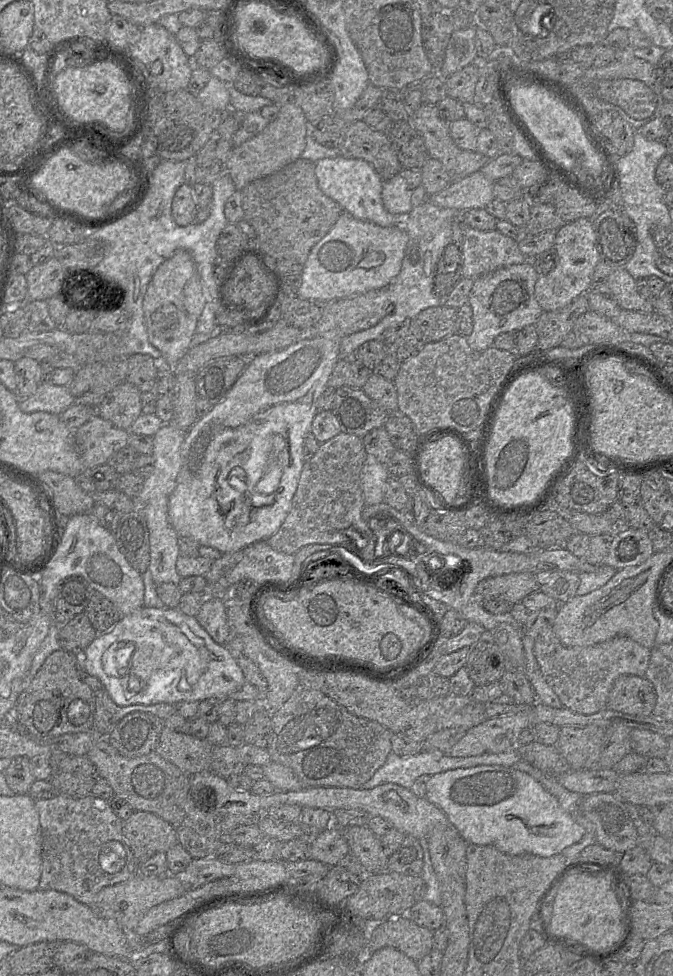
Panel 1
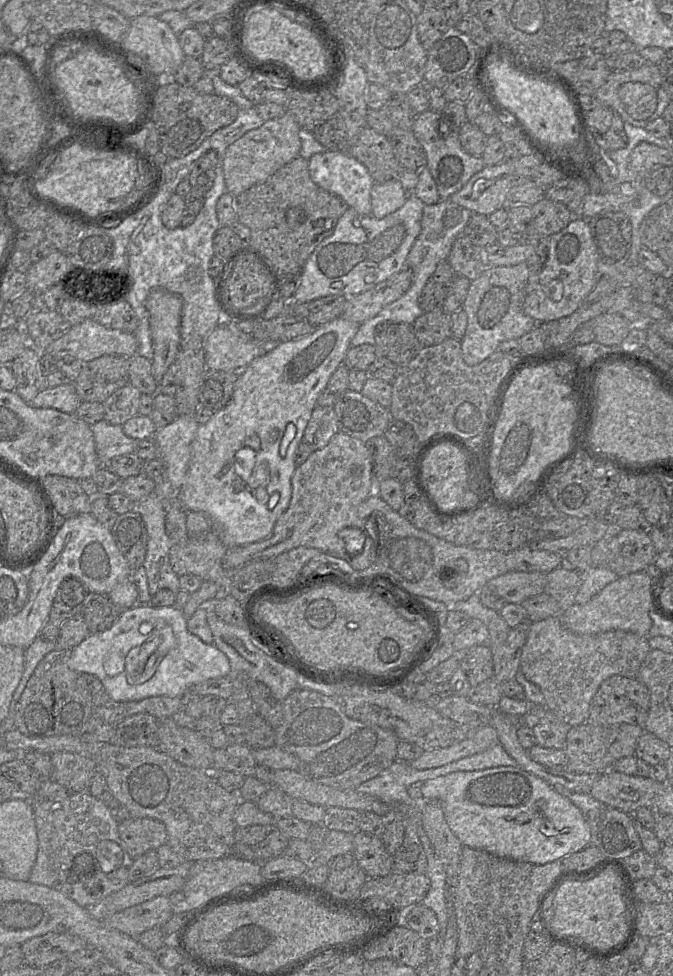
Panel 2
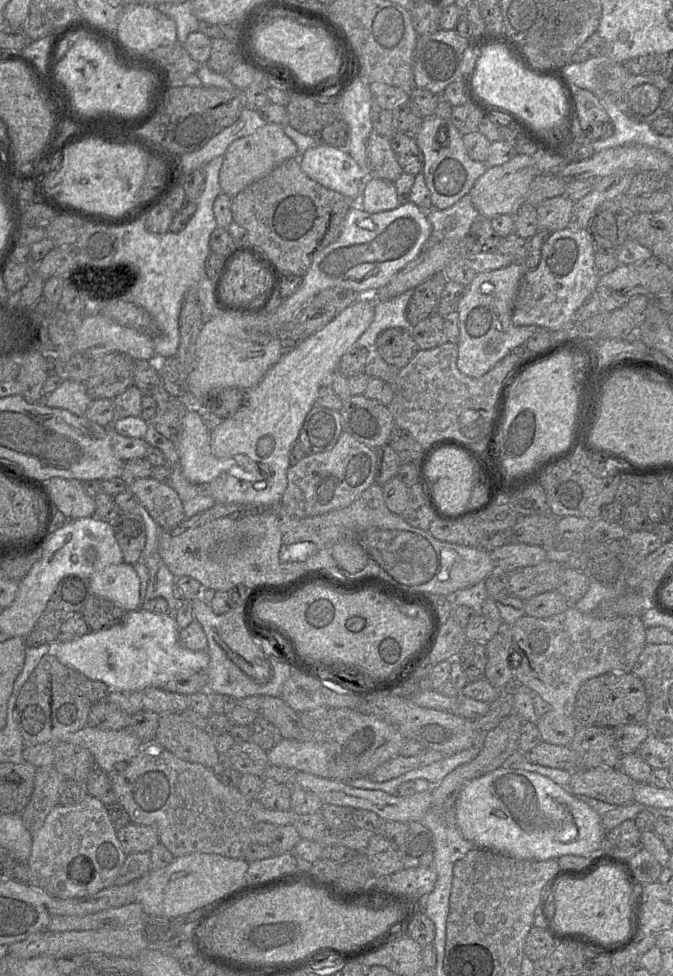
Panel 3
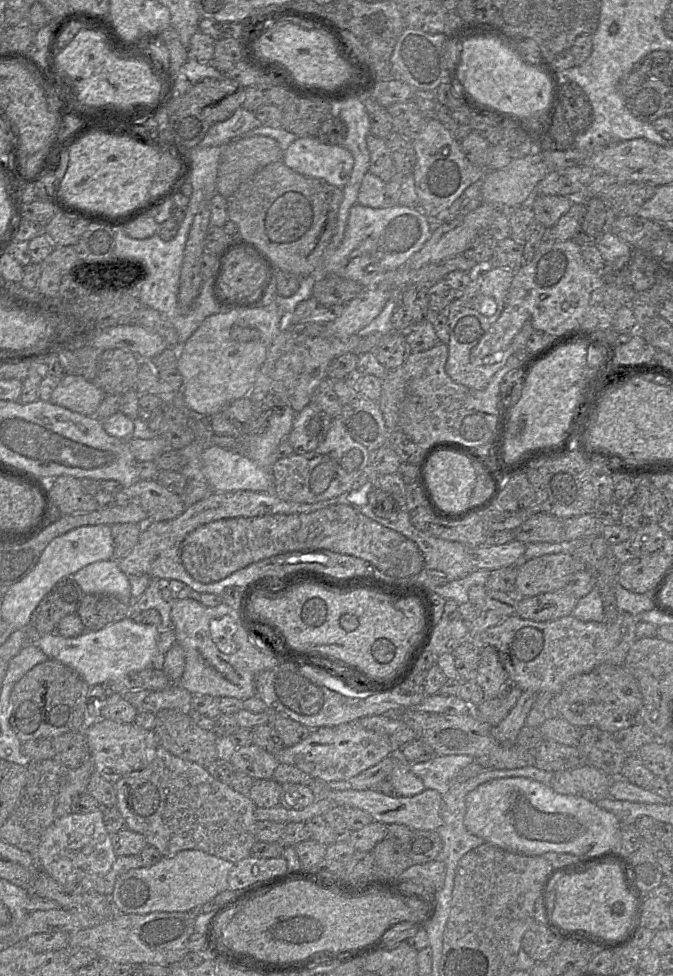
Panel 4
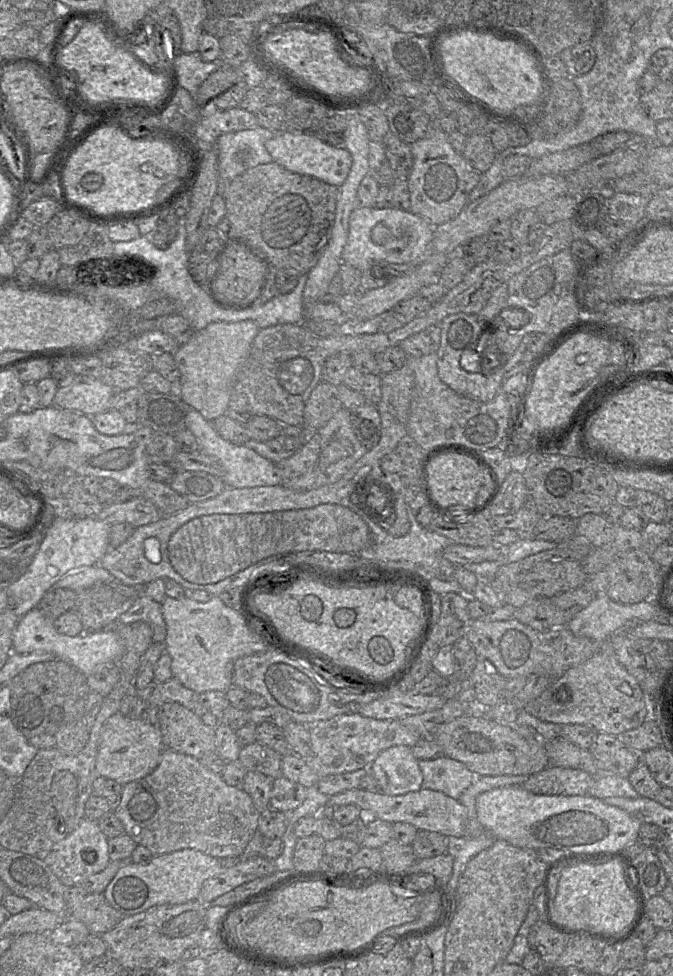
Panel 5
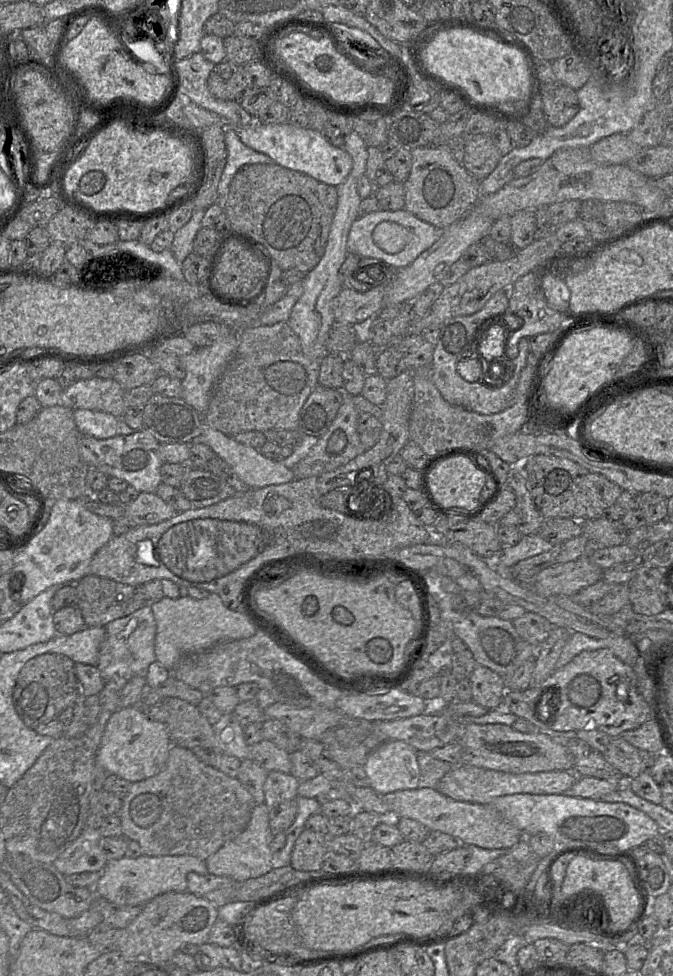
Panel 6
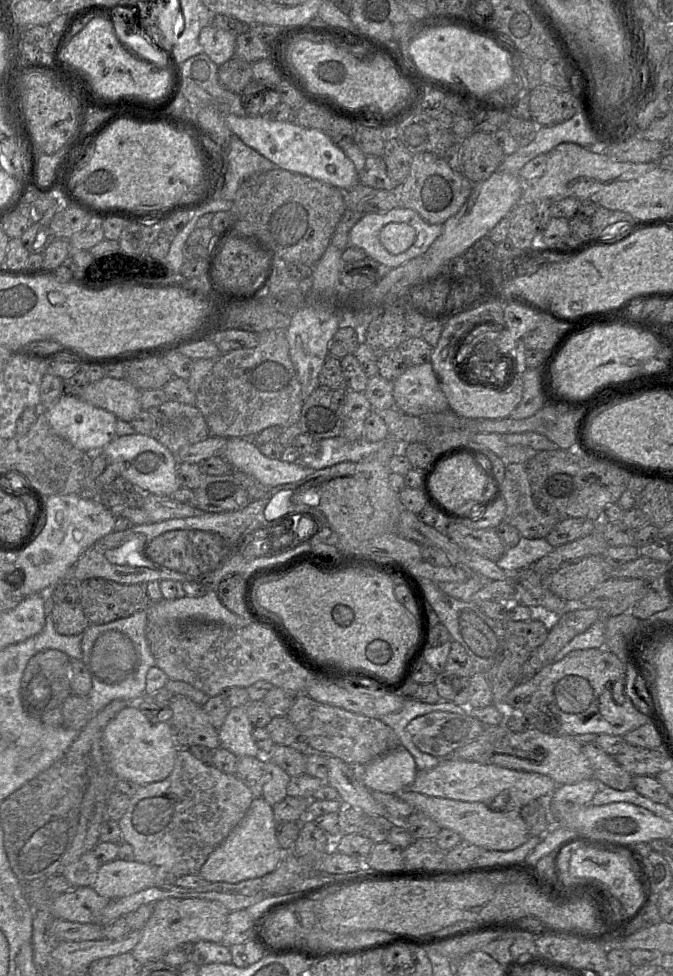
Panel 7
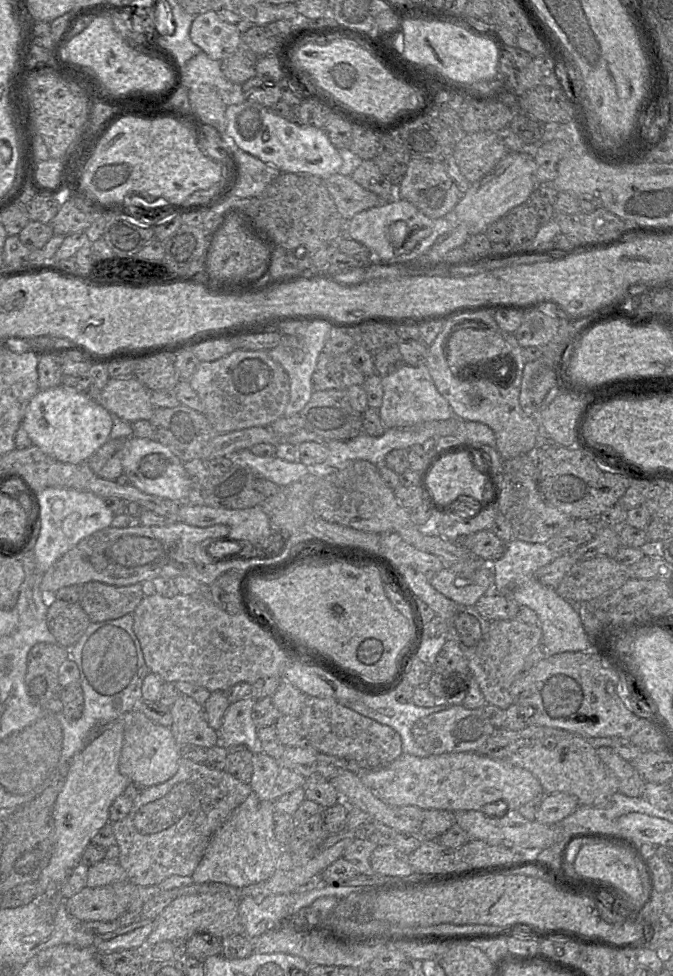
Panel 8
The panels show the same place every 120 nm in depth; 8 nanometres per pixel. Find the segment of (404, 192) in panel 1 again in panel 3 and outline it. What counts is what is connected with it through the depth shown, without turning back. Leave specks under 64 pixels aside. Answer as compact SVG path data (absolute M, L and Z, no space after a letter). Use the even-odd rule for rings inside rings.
M369 177L362 186L359 205L368 213L389 211L400 206L394 182Z

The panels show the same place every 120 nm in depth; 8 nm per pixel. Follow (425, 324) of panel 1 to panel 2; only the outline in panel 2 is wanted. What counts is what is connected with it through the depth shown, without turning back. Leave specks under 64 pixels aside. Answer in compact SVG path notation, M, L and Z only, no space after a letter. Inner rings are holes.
M442 308L425 312L413 323L415 336L424 346L443 342L451 336L451 314Z

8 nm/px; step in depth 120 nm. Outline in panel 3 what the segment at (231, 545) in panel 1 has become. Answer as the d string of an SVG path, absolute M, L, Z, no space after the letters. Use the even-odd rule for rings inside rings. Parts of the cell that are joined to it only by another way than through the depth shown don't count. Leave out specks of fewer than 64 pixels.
M361 296L336 315L327 325L308 336L294 348L286 350L280 360L267 371L262 380L245 391L244 402L235 414L222 419L221 423L210 432L212 453L218 458L233 457L236 460L236 465L229 469L229 473L222 472L205 486L216 503L246 504L257 507L279 506L287 488L290 449L298 441L305 418L316 404L319 389L328 383L330 376L337 371L341 357L357 344L359 337L373 321L374 315L374 296Z

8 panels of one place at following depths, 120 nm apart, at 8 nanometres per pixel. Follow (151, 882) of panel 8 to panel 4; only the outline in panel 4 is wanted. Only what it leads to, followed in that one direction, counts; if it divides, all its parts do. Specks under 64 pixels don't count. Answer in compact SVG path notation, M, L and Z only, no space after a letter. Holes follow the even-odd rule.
M159 745L152 761L144 769L122 777L114 786L117 808L127 828L142 834L148 845L154 846L163 857L194 849L237 863L251 855L252 846L257 841L255 803L249 796L235 791L229 783L213 777L206 767L179 758Z

